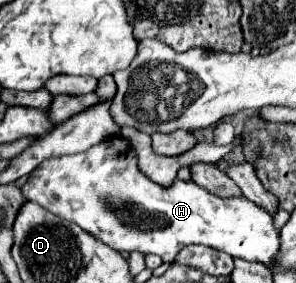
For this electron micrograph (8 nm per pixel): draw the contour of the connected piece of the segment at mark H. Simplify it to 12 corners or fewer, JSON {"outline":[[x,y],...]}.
{"outline":[[122,137],[44,161],[22,191],[120,253],[206,245],[276,263],[244,197],[160,187]]}

